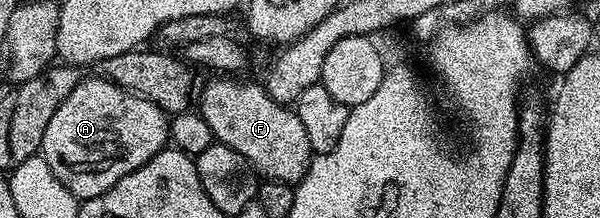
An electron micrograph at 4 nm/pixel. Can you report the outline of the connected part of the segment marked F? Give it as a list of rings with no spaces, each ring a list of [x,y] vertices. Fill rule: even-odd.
[[[233,76],[214,79],[199,90],[199,113],[203,120],[207,120],[207,128],[211,128],[214,139],[227,148],[235,148],[235,152],[247,159],[262,179],[290,184],[300,182],[309,170],[314,153],[311,140],[307,140],[307,128],[303,128],[303,120],[299,120],[296,109],[277,103],[264,85],[237,82],[241,80]]]

